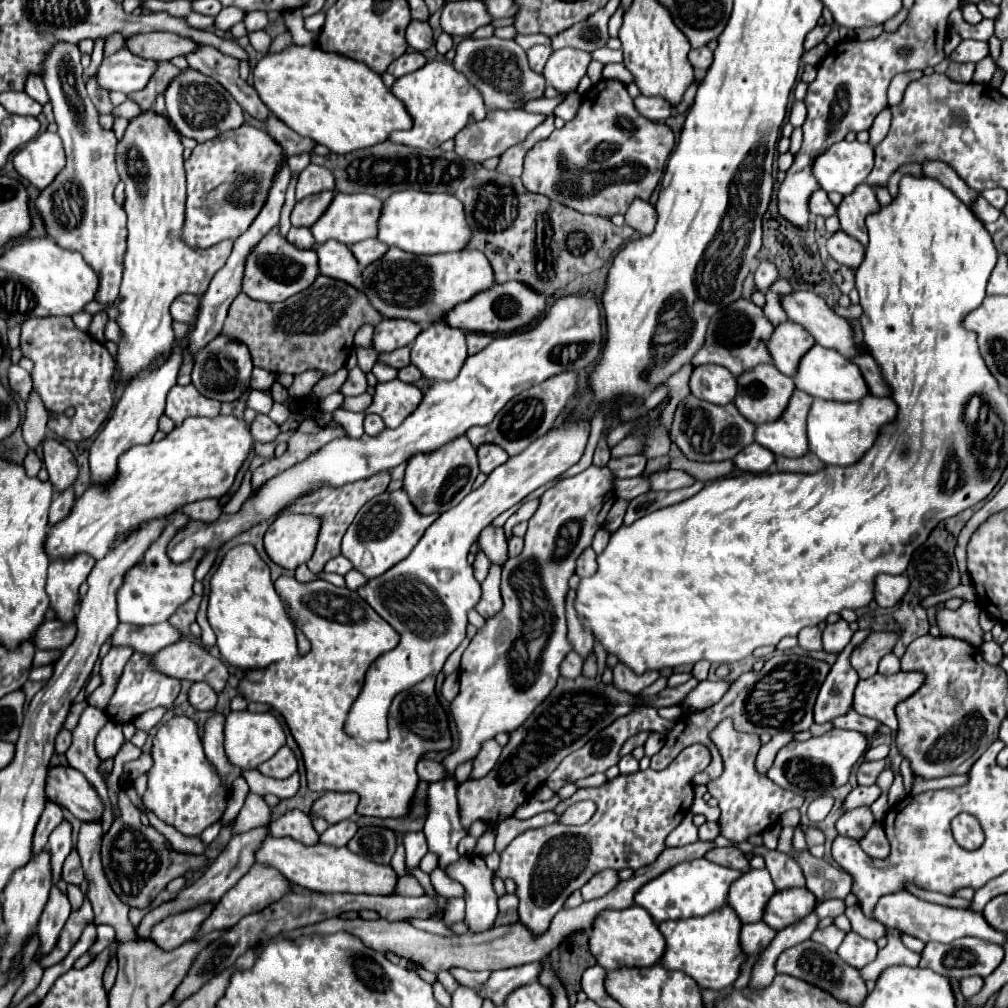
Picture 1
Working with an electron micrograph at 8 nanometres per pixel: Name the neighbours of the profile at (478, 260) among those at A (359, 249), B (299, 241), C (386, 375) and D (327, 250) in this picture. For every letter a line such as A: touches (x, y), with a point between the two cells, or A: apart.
A: touches (376, 259)
B: apart
C: apart
D: touches (362, 278)

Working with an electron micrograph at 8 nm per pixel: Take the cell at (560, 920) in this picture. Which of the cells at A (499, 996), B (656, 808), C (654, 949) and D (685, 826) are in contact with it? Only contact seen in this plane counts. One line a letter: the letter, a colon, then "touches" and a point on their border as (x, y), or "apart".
A: touches (516, 965)
B: touches (542, 931)
C: touches (610, 910)
D: touches (682, 845)

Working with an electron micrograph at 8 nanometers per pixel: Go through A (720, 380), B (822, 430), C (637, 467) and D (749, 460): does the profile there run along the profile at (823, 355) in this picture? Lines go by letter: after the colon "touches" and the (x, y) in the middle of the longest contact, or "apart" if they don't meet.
A: apart
B: touches (842, 401)
C: apart
D: apart

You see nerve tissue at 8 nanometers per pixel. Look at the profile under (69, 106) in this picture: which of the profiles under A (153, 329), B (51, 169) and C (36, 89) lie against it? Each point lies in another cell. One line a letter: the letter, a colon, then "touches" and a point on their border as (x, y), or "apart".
A: touches (124, 249)
B: touches (64, 163)
C: touches (45, 87)

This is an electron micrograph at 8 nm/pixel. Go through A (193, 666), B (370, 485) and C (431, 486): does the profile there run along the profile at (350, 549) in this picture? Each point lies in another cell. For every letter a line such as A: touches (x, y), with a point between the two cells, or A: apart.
A: apart
B: touches (355, 516)
C: touches (415, 507)

